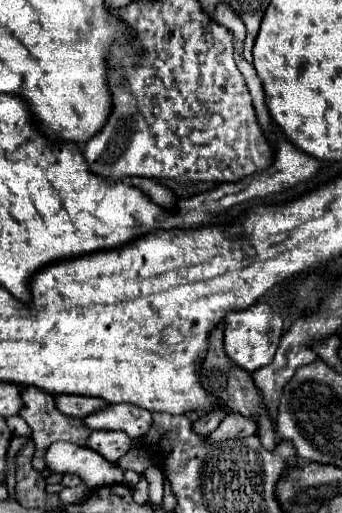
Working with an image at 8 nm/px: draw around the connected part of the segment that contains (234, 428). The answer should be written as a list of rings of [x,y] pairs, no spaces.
[[[228,413],[222,419],[220,427],[206,437],[206,441],[214,443],[214,441],[226,441],[226,439],[232,439],[232,437],[240,439],[240,437],[248,437],[248,435],[254,435],[254,433],[256,433],[256,423],[252,419],[246,419],[238,413]]]

